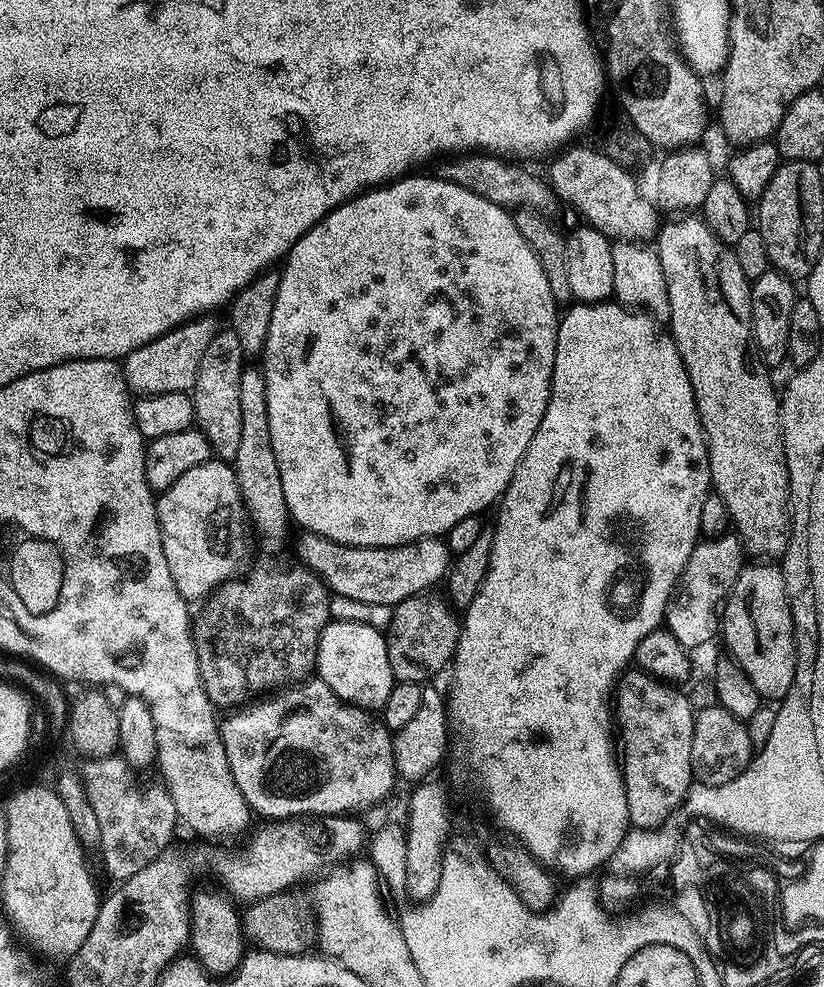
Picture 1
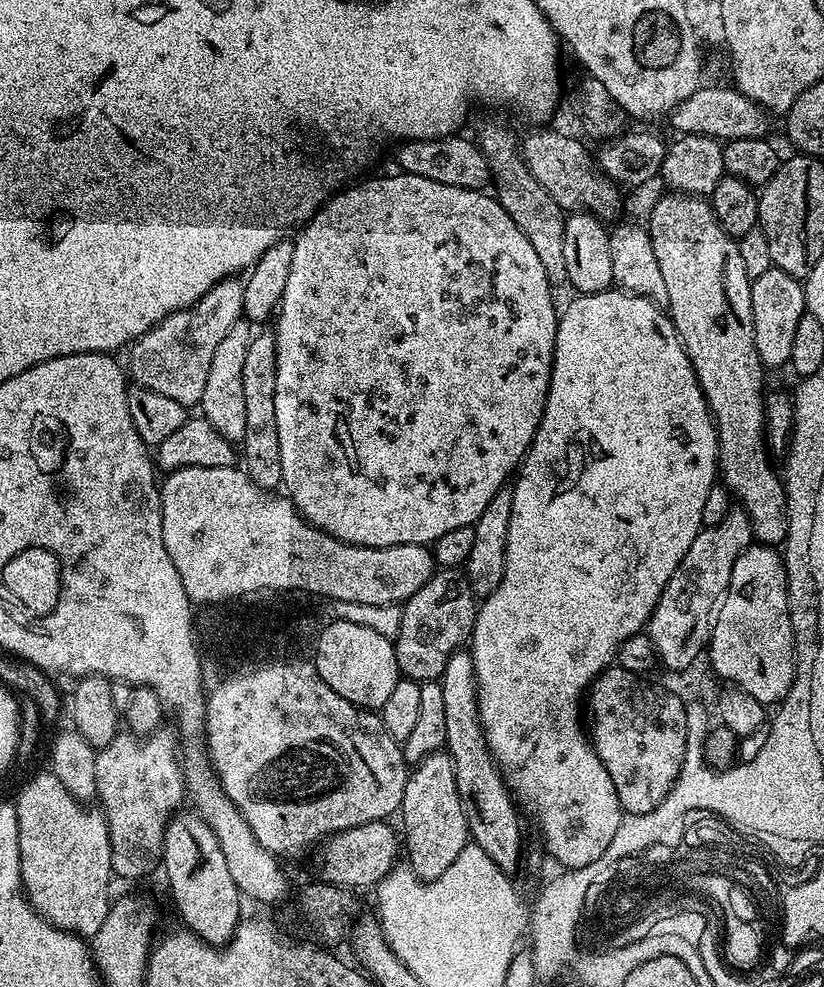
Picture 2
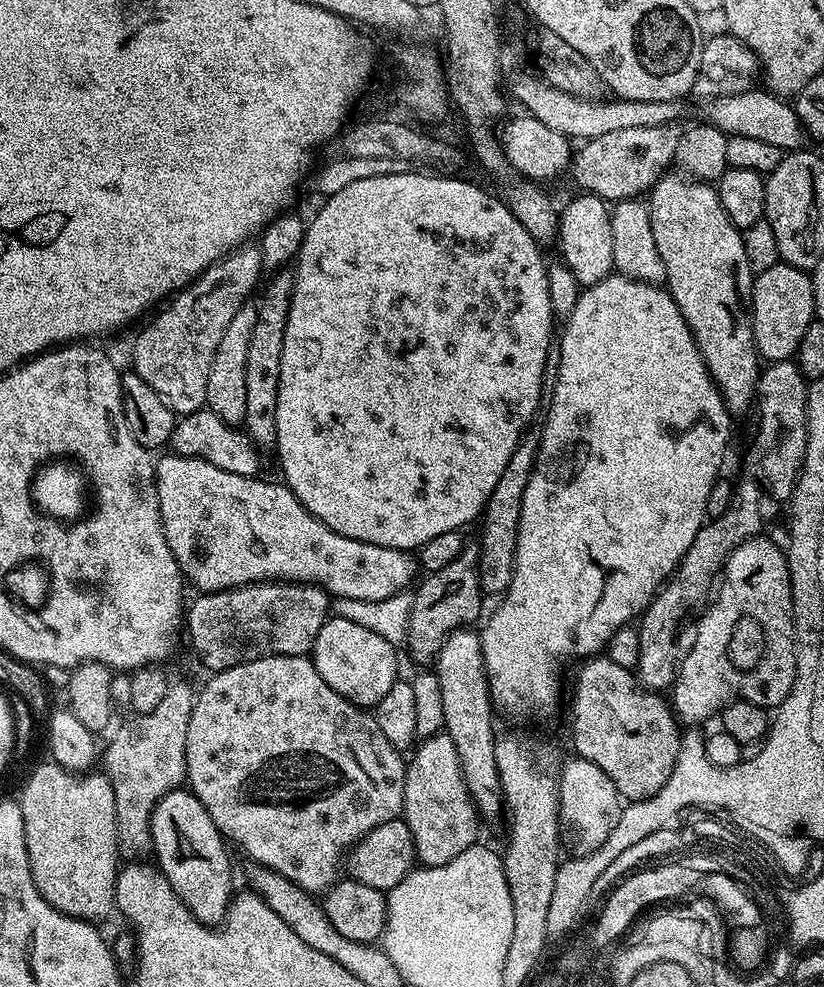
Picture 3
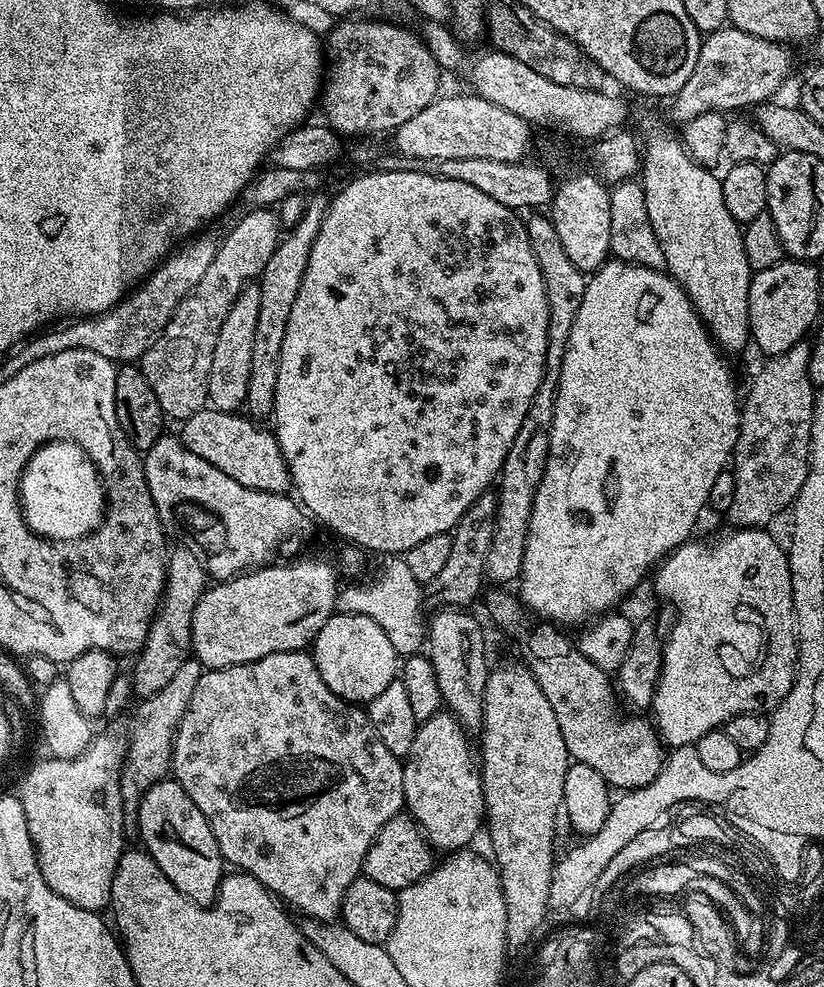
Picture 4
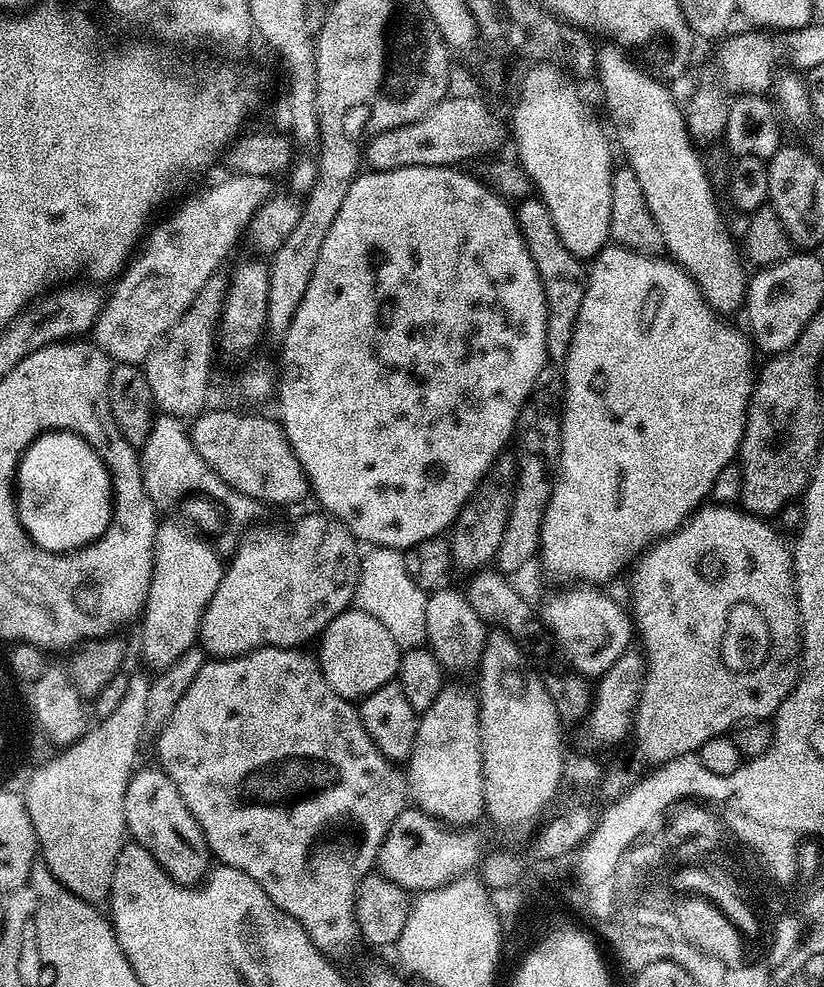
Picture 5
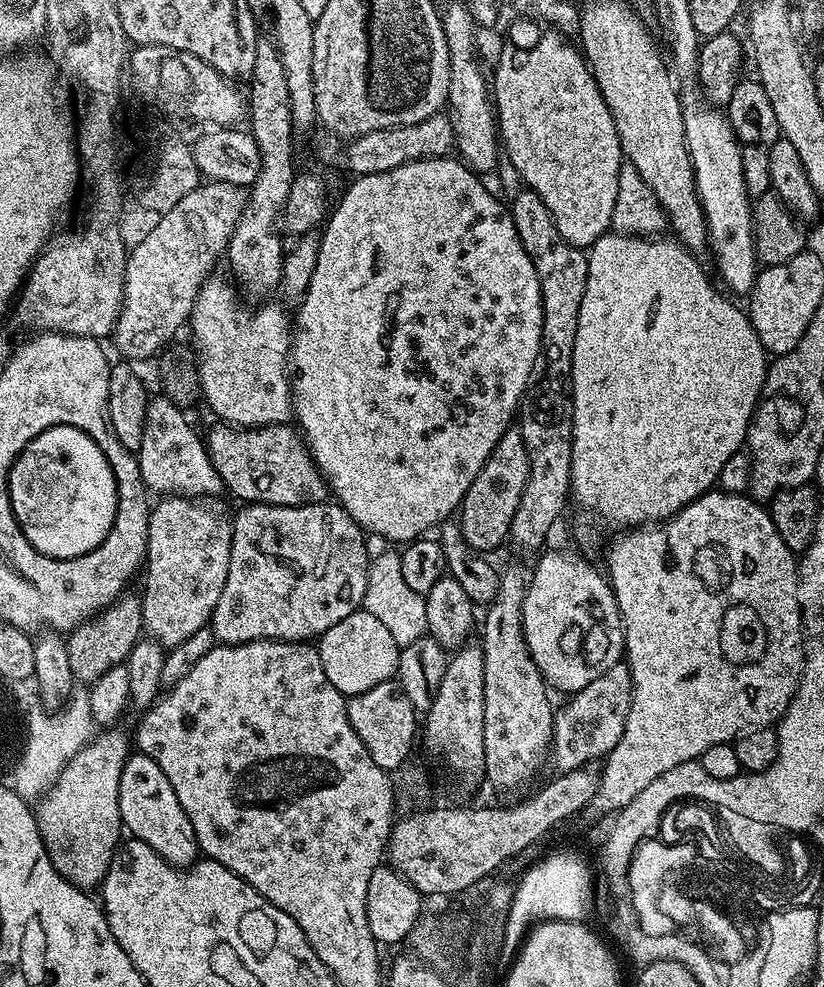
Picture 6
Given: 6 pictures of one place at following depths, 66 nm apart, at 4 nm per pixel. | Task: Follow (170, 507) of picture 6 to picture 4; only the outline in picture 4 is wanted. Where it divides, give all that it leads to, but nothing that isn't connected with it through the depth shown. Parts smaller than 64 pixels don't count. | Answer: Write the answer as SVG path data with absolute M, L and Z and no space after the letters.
M191 547L171 549L168 557L168 577L164 579L164 594L160 607L152 617L152 625L148 627L148 637L144 647L135 657L136 665L130 671L130 688L137 697L143 698L158 694L162 686L178 674L182 662L190 658L192 651L192 619L194 606L198 606L198 598L203 594L210 577L204 571L204 561Z

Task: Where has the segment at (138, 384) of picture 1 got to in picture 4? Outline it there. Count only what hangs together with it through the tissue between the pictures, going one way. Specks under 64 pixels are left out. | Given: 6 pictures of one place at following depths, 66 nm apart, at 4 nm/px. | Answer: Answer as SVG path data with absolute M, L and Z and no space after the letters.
M253 208L245 213L245 216L229 230L223 242L221 240L217 245L215 256L202 280L177 306L173 316L166 322L165 328L160 331L138 361L142 374L146 374L146 382L150 382L150 390L154 390L154 395L158 397L158 406L162 406L165 417L172 419L173 416L176 422L189 420L194 413L200 412L208 404L210 362L214 362L214 345L218 342L218 330L222 330L222 322L226 322L226 314L230 314L230 308L243 288L260 277L266 262L270 262L270 254L274 254L282 236L282 228L275 211Z

